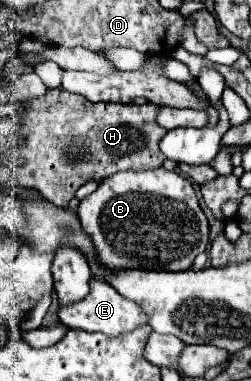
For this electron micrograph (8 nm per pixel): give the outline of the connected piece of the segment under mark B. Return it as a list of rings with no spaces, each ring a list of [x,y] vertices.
[[[163,167],[149,171],[121,171],[103,179],[95,193],[85,197],[77,209],[83,231],[93,239],[97,261],[111,271],[153,269],[153,271],[187,271],[193,259],[209,244],[210,225],[199,207],[195,189],[189,179]]]

